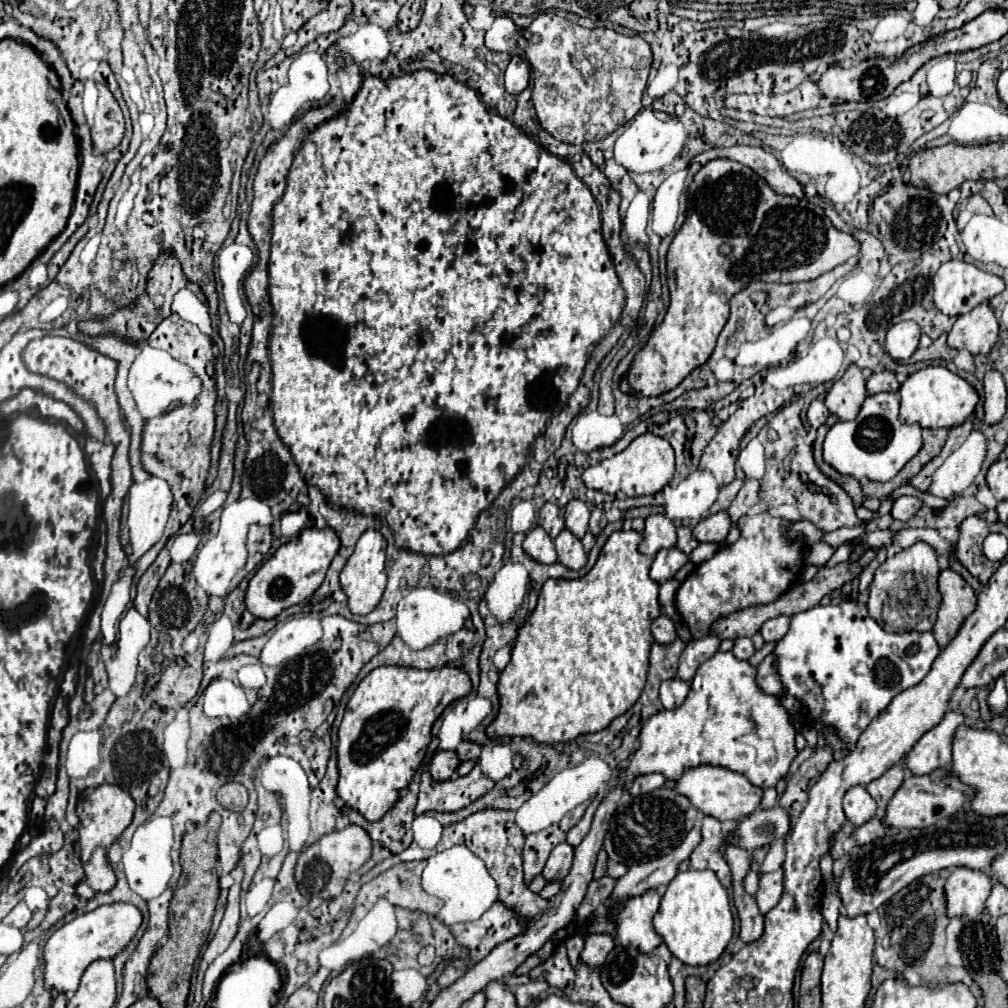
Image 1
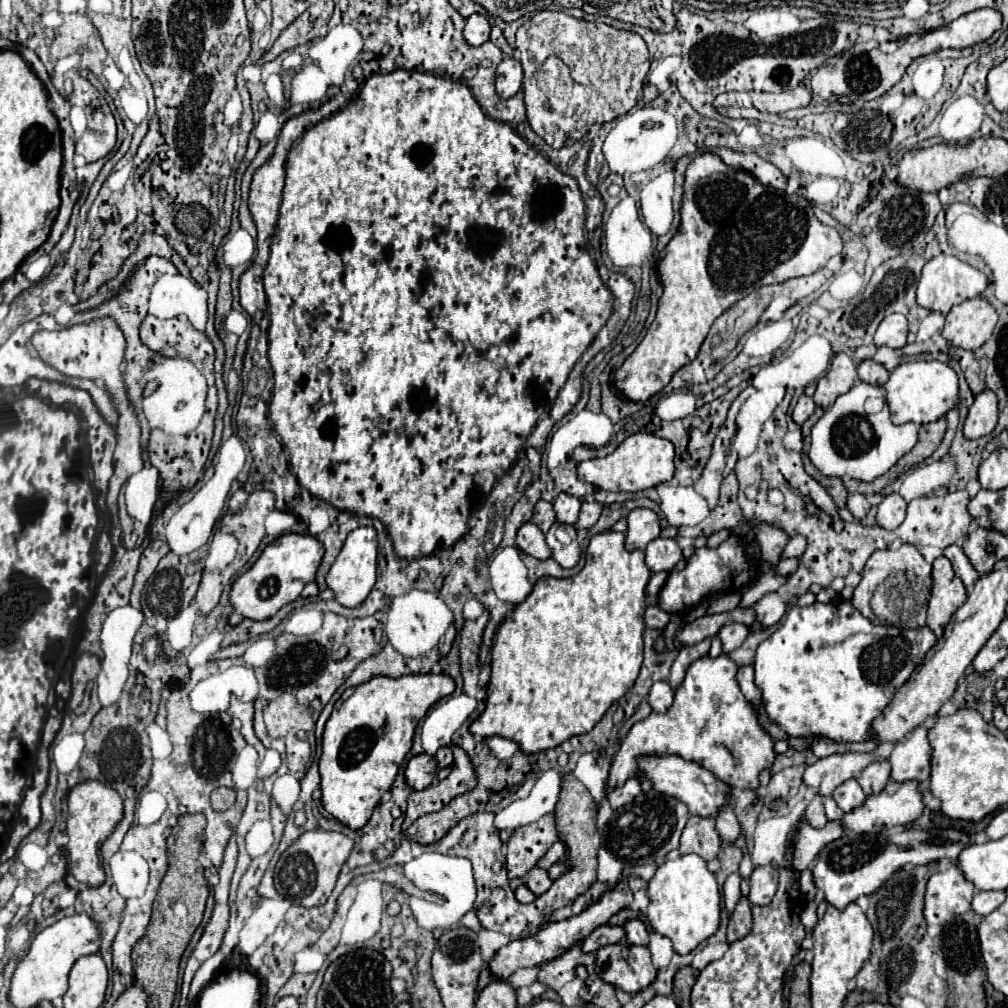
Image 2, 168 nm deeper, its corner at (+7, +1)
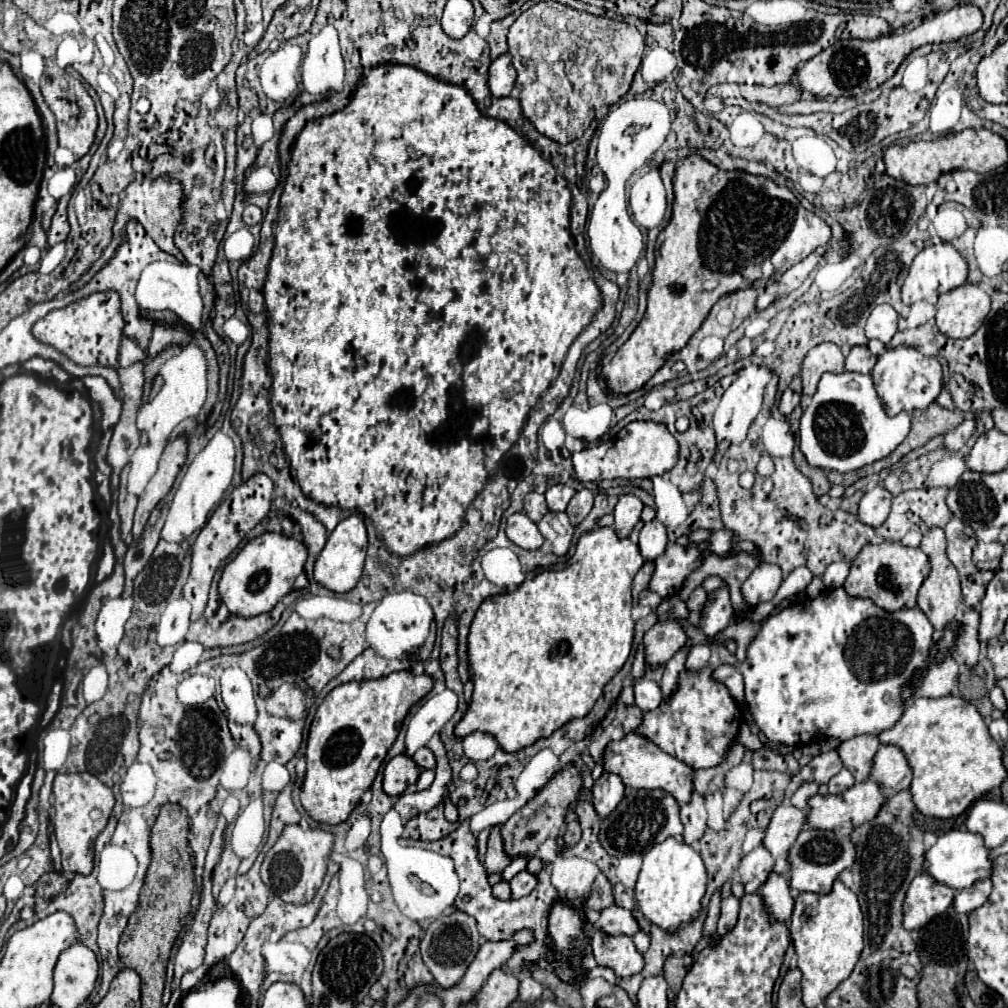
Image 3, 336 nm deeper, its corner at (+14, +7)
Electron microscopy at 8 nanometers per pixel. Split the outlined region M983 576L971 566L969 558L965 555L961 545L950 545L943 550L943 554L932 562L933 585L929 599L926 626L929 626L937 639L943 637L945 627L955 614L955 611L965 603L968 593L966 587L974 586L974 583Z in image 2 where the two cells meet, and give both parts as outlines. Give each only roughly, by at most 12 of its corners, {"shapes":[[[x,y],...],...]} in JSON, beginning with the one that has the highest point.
{"shapes":[[[950,545],[943,556],[965,587],[983,576],[971,566],[961,545]],[[943,554],[932,562],[926,626],[939,640],[967,600]]]}

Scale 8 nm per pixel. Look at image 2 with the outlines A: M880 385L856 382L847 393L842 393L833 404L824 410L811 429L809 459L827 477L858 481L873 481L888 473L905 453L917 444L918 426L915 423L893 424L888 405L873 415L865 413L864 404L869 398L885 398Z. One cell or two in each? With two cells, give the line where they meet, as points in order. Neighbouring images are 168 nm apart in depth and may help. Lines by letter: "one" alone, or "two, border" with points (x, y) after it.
A: one

